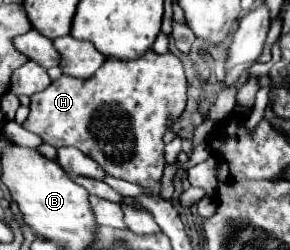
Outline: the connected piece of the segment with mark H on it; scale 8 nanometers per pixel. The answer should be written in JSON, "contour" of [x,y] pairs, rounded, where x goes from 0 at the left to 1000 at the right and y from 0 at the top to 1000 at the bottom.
{"contour":[[[517,196],[469,244],[366,236],[359,260],[303,316],[255,316],[214,300],[200,324],[179,324],[152,364],[110,380],[103,460],[83,484],[83,508],[193,596],[228,580],[276,596],[386,708],[476,732],[545,772],[566,676],[566,532],[600,484],[614,484],[641,428],[641,348],[648,332],[628,244],[593,212],[545,220]]]}

